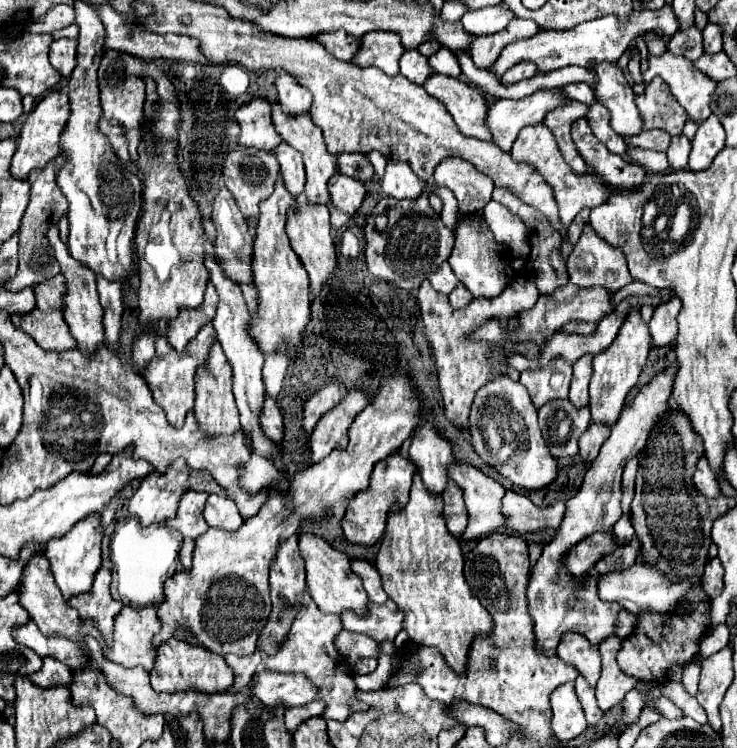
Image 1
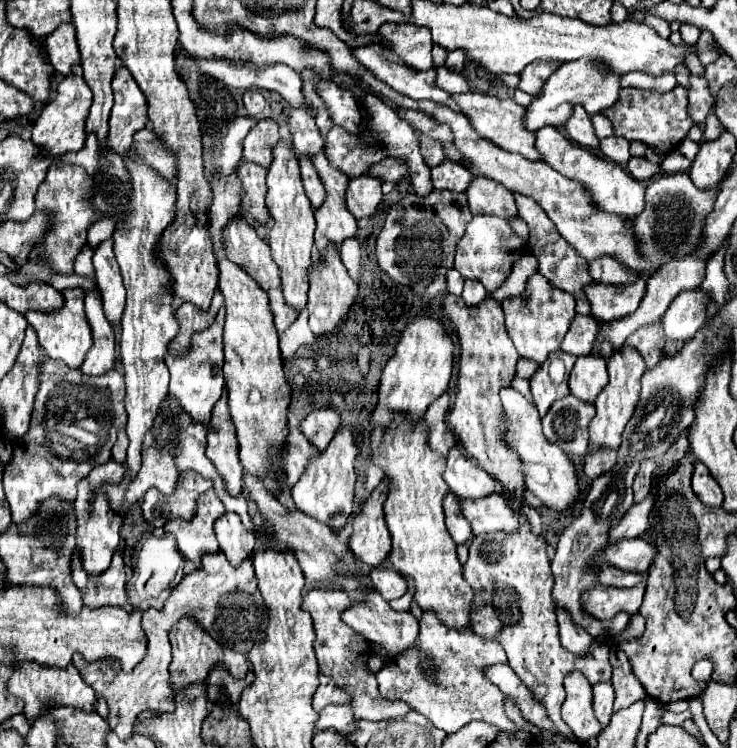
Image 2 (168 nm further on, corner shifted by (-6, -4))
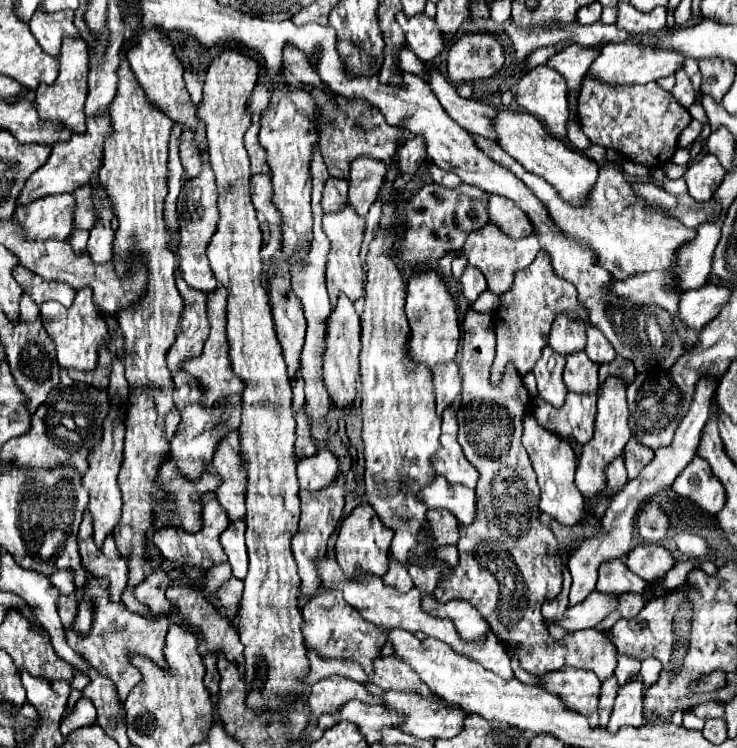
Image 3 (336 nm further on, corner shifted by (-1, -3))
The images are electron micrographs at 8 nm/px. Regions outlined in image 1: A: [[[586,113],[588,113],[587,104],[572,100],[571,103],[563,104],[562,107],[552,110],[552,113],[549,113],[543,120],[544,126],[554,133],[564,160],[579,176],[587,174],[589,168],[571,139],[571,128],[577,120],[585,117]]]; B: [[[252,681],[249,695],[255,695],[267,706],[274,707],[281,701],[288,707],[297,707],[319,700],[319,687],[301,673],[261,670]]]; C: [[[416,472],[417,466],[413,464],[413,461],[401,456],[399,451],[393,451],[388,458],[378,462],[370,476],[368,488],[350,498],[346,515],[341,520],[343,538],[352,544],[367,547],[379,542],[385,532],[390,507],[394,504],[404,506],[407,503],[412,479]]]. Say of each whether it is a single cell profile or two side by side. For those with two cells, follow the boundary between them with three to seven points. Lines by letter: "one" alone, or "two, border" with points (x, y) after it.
A: one
B: one
C: one

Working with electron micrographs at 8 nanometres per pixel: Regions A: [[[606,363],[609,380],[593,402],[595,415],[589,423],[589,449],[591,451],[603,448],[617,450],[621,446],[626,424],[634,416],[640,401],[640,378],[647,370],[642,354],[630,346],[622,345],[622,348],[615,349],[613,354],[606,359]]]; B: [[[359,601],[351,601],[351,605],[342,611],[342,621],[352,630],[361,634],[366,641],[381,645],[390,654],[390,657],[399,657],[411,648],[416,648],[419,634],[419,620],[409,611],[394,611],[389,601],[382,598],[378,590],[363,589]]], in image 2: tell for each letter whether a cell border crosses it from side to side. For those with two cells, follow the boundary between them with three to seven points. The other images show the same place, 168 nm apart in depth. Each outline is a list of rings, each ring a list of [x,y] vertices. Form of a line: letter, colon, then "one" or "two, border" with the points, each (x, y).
A: one
B: one

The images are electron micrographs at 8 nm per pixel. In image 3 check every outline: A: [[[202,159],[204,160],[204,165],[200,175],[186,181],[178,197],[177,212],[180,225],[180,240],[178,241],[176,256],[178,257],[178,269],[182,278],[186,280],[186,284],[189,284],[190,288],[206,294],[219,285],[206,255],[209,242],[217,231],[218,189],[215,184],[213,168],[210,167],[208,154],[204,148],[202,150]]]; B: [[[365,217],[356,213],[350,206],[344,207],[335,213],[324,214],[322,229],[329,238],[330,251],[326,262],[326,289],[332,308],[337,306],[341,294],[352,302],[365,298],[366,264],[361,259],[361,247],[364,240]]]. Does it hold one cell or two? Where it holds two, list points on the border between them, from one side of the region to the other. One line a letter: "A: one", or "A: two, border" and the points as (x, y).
A: one
B: one

